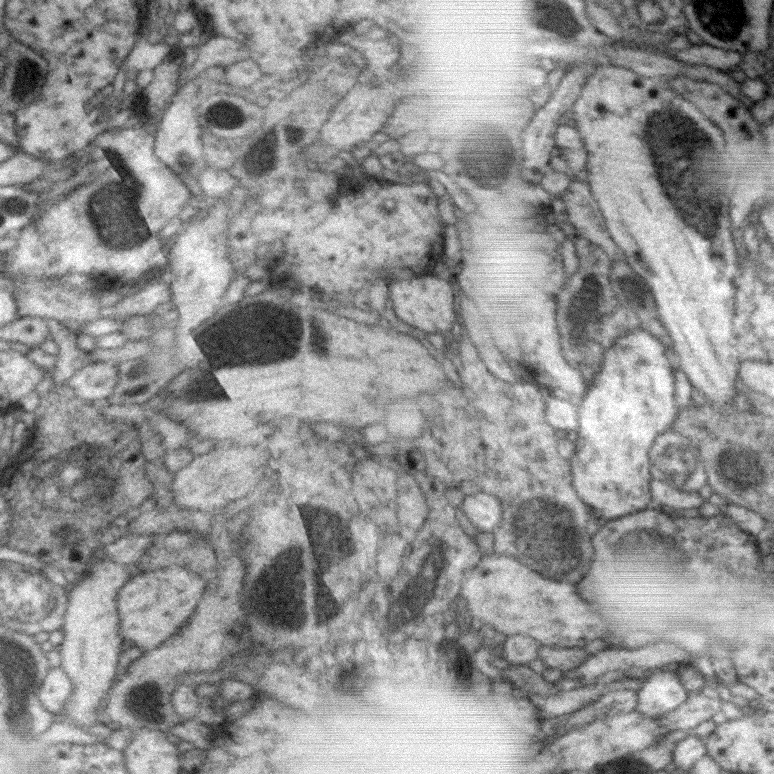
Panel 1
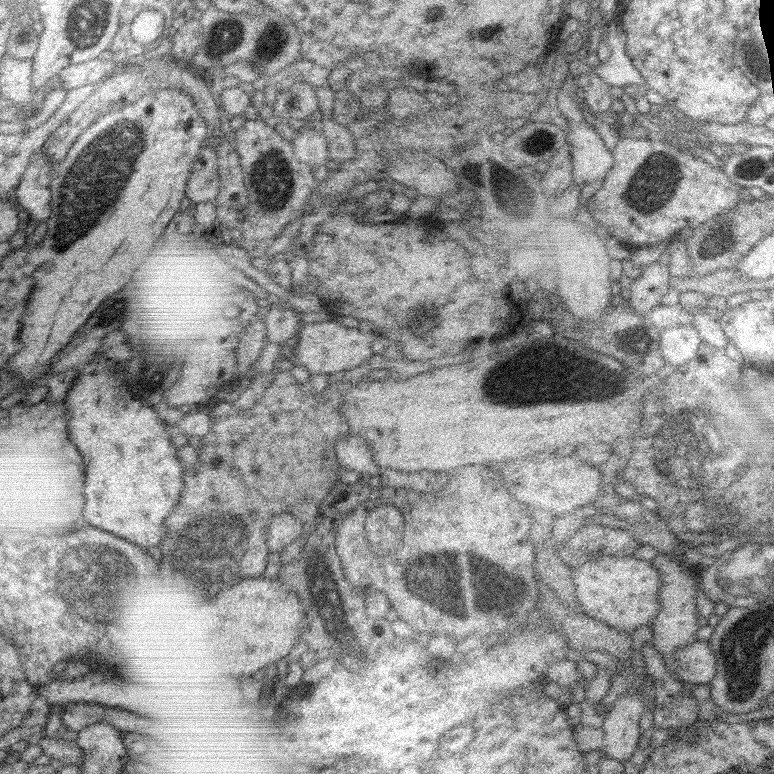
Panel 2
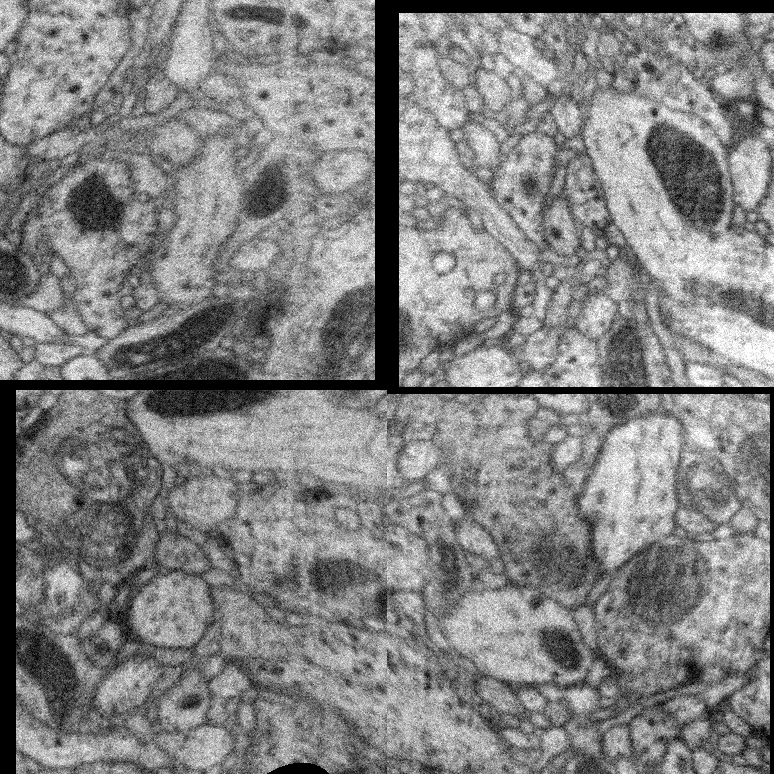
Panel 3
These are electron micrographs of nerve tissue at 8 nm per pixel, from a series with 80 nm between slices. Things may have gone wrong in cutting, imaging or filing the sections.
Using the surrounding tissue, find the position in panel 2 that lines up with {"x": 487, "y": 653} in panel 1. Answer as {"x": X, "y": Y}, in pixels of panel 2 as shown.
{"x": 256, "y": 693}

